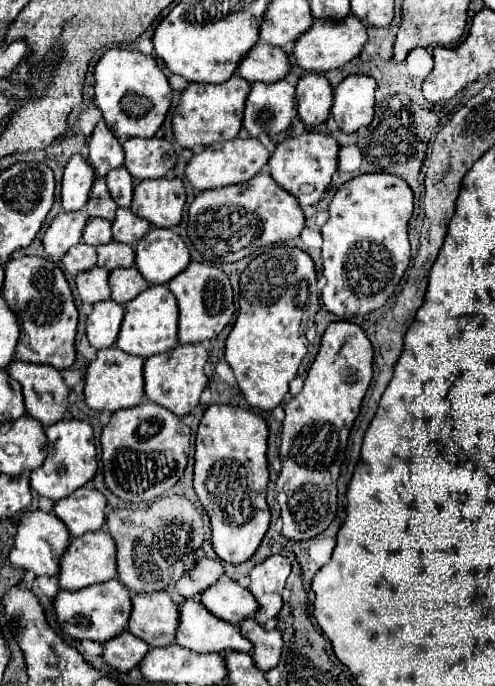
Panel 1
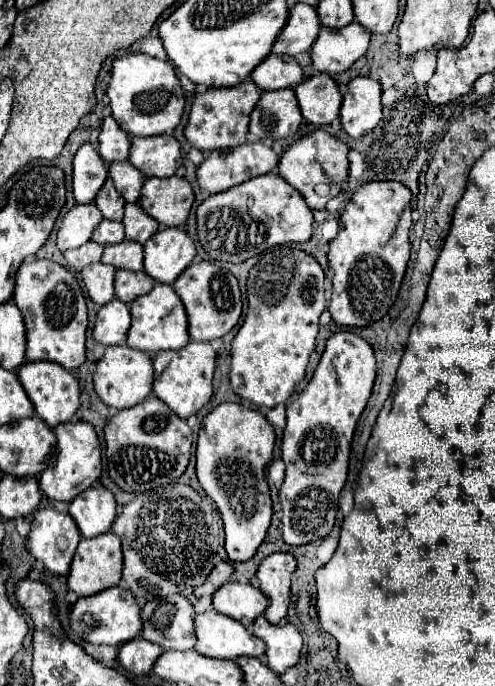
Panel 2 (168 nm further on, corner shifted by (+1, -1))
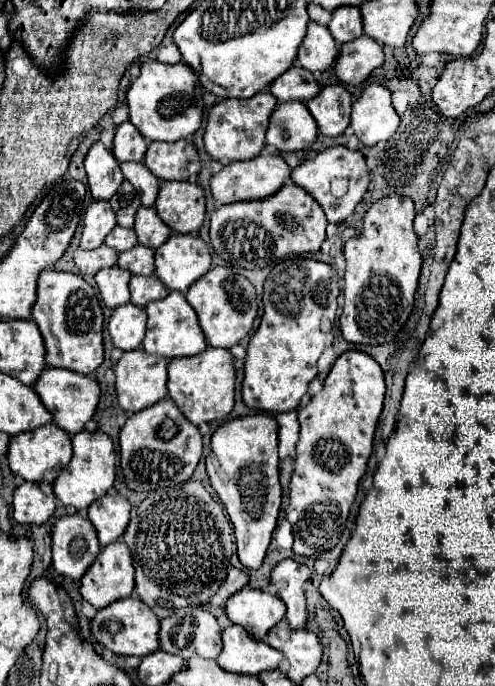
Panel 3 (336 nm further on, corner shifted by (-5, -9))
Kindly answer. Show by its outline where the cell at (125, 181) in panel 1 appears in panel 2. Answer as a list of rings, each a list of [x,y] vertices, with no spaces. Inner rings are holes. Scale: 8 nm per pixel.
[[[120,161],[120,163],[112,163],[108,169],[114,187],[118,189],[118,193],[128,201],[128,203],[136,203],[140,197],[140,189],[144,185],[144,177],[138,169],[134,169],[130,165],[130,161]]]

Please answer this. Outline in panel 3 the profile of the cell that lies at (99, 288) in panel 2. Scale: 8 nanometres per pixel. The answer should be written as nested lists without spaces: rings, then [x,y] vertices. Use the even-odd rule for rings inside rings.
[[[108,267],[104,271],[98,271],[94,277],[96,277],[96,283],[100,287],[106,307],[116,309],[130,301],[128,281],[130,281],[132,273],[128,273],[126,269],[120,269],[120,267]]]

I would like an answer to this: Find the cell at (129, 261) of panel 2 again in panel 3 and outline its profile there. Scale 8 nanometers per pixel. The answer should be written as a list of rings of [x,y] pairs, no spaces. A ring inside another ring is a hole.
[[[136,245],[134,249],[128,249],[120,253],[118,267],[132,271],[134,275],[152,275],[154,273],[154,249],[146,245]]]

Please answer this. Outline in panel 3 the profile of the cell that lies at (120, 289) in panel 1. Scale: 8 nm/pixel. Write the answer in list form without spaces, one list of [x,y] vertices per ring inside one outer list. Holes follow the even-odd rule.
[[[132,275],[132,279],[130,279],[130,295],[132,295],[134,305],[146,307],[150,301],[164,299],[168,295],[168,289],[162,285],[162,281],[156,275],[150,275],[150,277]]]

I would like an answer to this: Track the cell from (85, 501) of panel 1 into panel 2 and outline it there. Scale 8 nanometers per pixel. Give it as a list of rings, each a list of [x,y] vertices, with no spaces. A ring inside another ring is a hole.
[[[94,485],[70,501],[68,513],[76,521],[82,537],[96,537],[112,527],[116,517],[116,501],[108,489]]]

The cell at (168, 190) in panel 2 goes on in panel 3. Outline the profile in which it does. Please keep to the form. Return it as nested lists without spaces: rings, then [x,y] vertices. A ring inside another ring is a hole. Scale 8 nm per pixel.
[[[166,181],[154,207],[174,233],[196,233],[206,215],[204,189],[190,181]]]

